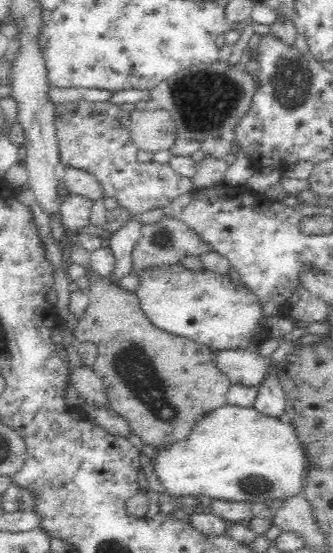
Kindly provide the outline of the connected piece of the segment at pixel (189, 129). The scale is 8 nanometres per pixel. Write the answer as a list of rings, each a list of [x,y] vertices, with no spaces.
[[[217,58],[177,70],[171,77],[149,89],[151,102],[172,115],[178,137],[204,143],[207,139],[231,142],[241,119],[251,111],[259,81],[243,65],[229,65]]]

